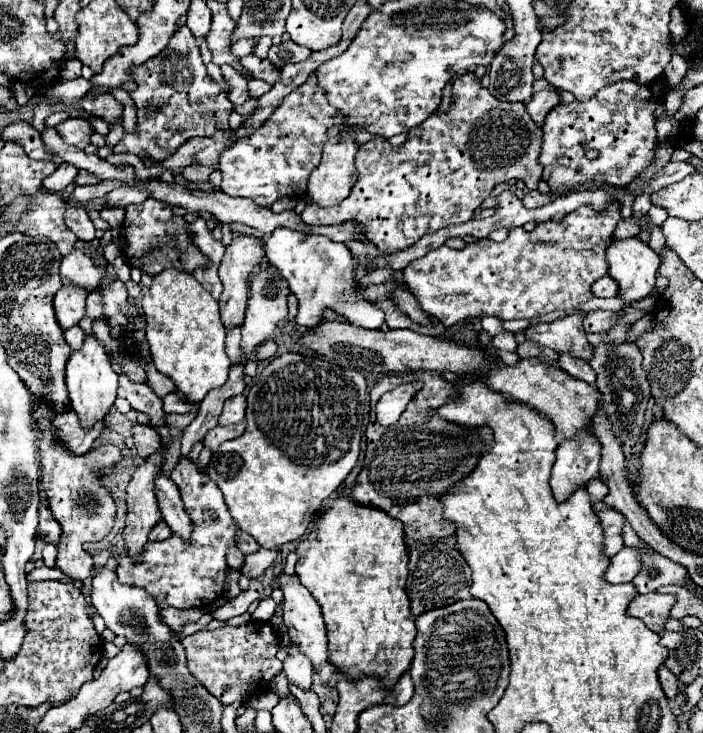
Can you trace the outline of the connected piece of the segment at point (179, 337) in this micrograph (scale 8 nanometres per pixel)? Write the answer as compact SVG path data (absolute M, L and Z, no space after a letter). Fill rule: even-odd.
M165 268L159 276L153 276L149 290L141 298L141 308L147 318L145 336L153 364L169 376L189 400L201 402L209 390L225 384L231 362L225 354L225 326L219 318L219 304L193 274Z

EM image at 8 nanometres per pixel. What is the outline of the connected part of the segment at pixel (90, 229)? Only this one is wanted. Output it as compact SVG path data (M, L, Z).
M67 202L67 212L65 212L65 226L77 234L79 240L89 242L95 238L95 226L89 220L87 212L83 208L75 208Z

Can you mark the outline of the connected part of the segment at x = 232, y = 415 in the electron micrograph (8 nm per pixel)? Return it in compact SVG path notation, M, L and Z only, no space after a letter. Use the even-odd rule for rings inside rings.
M239 394L239 396L231 396L227 402L225 402L225 408L223 408L223 414L219 418L219 424L221 426L229 426L229 424L237 424L245 418L245 396Z

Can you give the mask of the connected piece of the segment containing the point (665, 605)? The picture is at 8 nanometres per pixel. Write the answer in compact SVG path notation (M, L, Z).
M637 594L627 606L627 614L645 622L645 626L657 634L665 632L665 622L669 620L669 612L676 602L673 594Z

